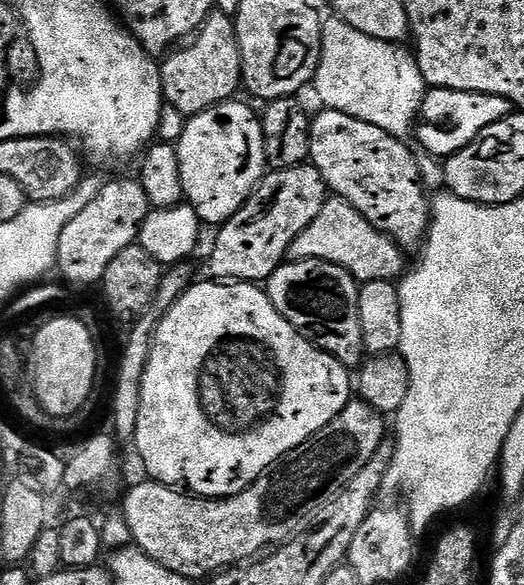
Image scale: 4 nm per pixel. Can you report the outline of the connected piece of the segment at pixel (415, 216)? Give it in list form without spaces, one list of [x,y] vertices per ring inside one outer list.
[[[329,110],[319,111],[321,114],[311,119],[310,152],[311,165],[316,167],[322,180],[328,185],[335,197],[346,200],[374,228],[378,228],[386,236],[390,236],[400,249],[405,252],[419,251],[426,241],[428,223],[430,221],[430,198],[424,195],[420,187],[420,166],[414,155],[408,151],[408,142],[390,136],[390,132],[382,132],[382,128],[374,128],[374,124],[366,124],[362,120],[354,120],[354,116],[346,116],[346,112]]]

